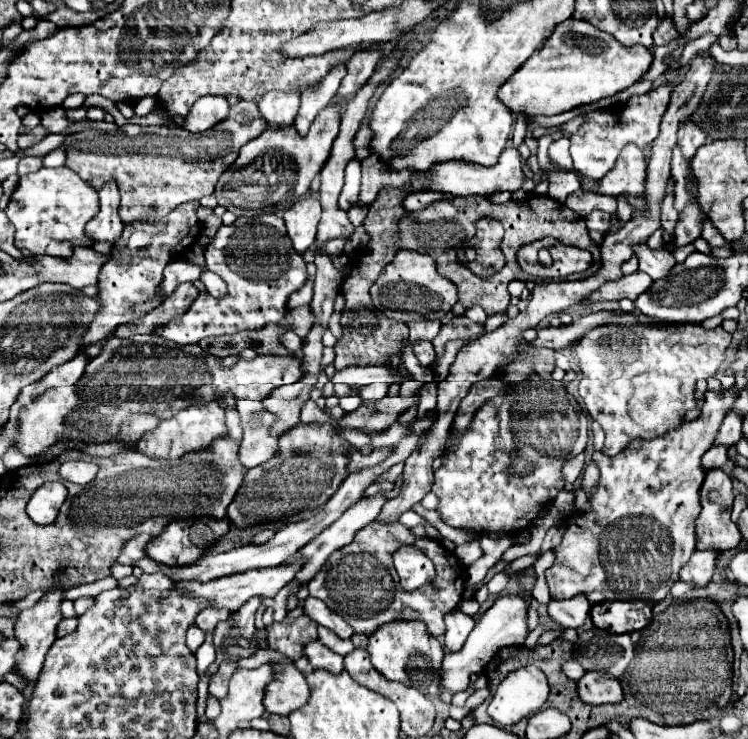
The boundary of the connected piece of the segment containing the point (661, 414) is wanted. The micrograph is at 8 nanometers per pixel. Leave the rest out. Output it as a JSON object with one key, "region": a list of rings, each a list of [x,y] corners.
{"region":[[[622,315],[612,325],[594,329],[582,341],[576,343],[576,355],[580,361],[580,399],[584,409],[602,425],[606,433],[604,455],[618,455],[634,437],[658,437],[670,429],[678,429],[684,421],[684,413],[694,409],[694,385],[698,379],[712,377],[724,361],[724,351],[730,345],[732,335],[722,327],[704,329],[702,325],[674,325],[674,329],[650,329],[638,325],[634,315]]]}

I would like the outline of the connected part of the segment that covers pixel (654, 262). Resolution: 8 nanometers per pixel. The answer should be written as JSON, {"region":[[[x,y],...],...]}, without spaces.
{"region":[[[646,243],[634,247],[638,261],[640,261],[640,271],[648,273],[652,279],[662,279],[670,275],[670,269],[676,265],[672,253],[666,253],[664,249],[650,249]]]}

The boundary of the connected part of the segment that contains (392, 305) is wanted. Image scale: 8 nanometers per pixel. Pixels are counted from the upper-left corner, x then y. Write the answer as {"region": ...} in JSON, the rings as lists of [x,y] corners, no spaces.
{"region":[[[402,249],[396,253],[394,261],[382,269],[380,277],[370,287],[370,295],[372,295],[372,303],[378,311],[426,311],[426,319],[442,319],[458,301],[458,287],[450,279],[446,279],[438,273],[436,261],[430,255]]]}

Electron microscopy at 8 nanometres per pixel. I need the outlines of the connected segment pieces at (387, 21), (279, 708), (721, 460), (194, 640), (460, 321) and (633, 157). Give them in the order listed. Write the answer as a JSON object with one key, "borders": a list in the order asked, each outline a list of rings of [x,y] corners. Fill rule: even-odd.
{"borders":[[[[406,1],[406,5],[398,5],[398,9],[386,9],[380,13],[370,13],[362,19],[350,19],[350,21],[336,21],[336,23],[322,23],[316,25],[314,29],[310,29],[308,33],[304,33],[302,37],[296,37],[294,41],[286,43],[282,47],[284,55],[290,57],[298,57],[298,55],[322,55],[340,47],[348,47],[354,43],[366,43],[372,45],[376,41],[390,41],[390,37],[400,37],[408,31],[412,31],[412,27],[416,23],[420,23],[422,19],[426,19],[434,9],[438,9],[438,5],[422,5],[422,1]]],[[[272,663],[278,669],[278,677],[266,687],[264,707],[268,713],[288,717],[292,711],[304,707],[310,699],[310,689],[304,675],[294,667],[294,663]]],[[[712,445],[702,457],[702,465],[706,471],[720,469],[726,461],[728,461],[728,445]]],[[[190,625],[188,633],[186,633],[186,643],[192,651],[196,651],[204,643],[204,631],[200,631],[196,625]]],[[[458,317],[448,325],[442,325],[440,333],[436,335],[436,339],[432,341],[434,351],[436,351],[436,343],[448,343],[454,339],[472,339],[472,337],[480,337],[484,333],[484,325],[482,323],[472,323],[468,317]]],[[[628,143],[620,151],[614,169],[610,169],[602,177],[602,189],[598,191],[606,195],[626,193],[634,209],[646,209],[644,199],[640,199],[644,197],[644,179],[646,179],[646,161],[642,157],[642,151],[634,143]]]]}

